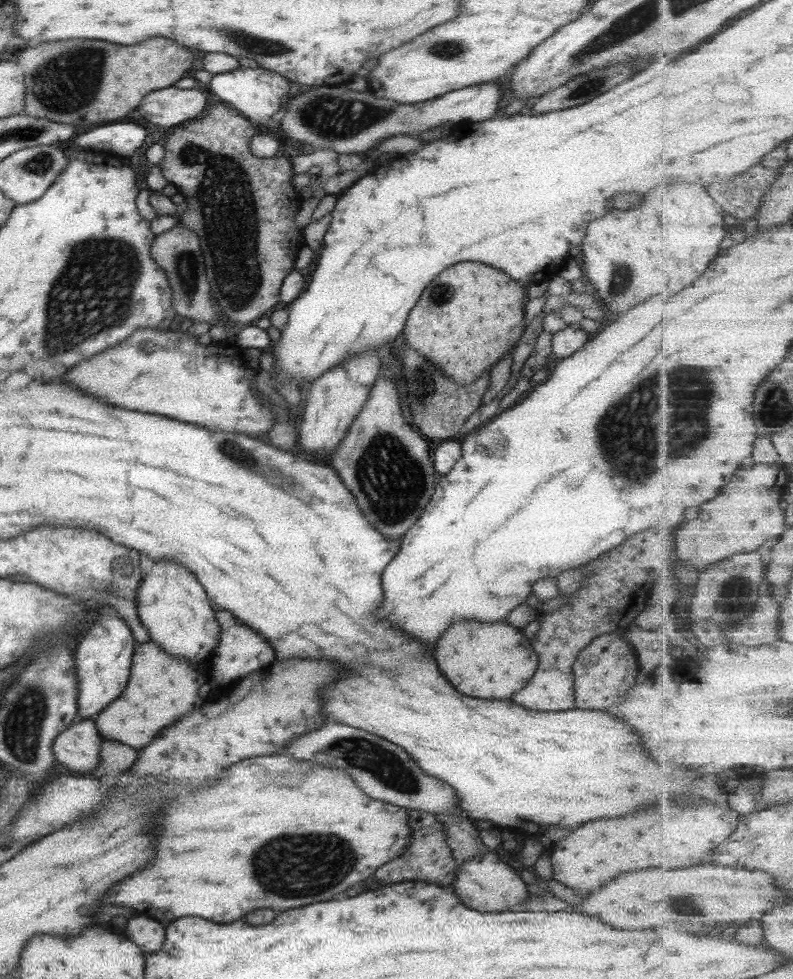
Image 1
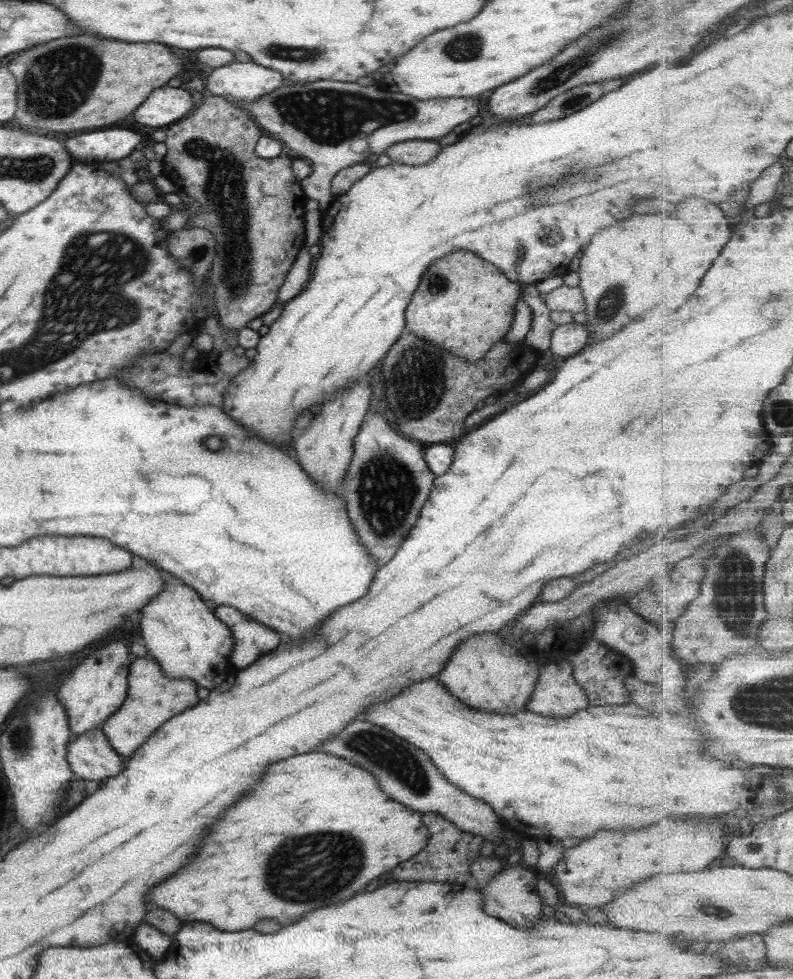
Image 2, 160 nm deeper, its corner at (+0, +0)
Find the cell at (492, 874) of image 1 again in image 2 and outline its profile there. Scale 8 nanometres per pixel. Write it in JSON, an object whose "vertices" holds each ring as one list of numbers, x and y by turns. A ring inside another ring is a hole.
{"vertices":[[502,868,493,878,490,878,489,882,486,882,485,886,478,889,482,894,483,912,493,918,501,918,516,930,528,930,533,927,533,924,542,918,541,900,535,894,537,877,538,875,531,874,531,868,530,872,523,868]]}

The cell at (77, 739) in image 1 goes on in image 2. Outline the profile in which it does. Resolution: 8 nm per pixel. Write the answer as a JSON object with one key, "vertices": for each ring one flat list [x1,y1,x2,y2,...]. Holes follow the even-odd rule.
{"vertices":[[100,727,72,736,66,757,72,772,83,781,105,781,120,774,124,766,123,758,112,749]]}

